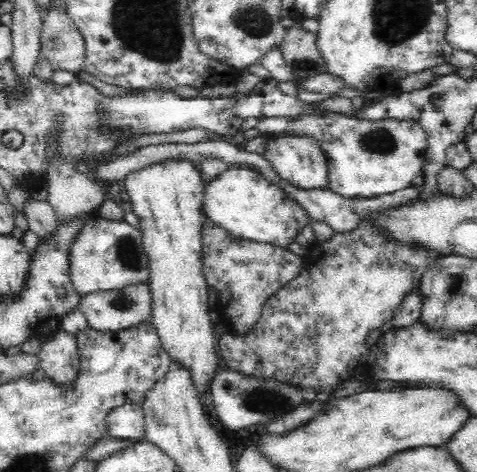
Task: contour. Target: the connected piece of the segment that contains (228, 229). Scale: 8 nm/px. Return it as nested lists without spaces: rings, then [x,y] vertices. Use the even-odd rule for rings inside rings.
[[[229,166],[216,178],[208,180],[206,188],[203,188],[201,211],[205,215],[205,220],[224,230],[232,239],[247,243],[270,244],[282,249],[287,249],[295,242],[296,233],[302,226],[310,224],[310,217],[299,204],[285,196],[281,188],[276,188],[259,172],[246,166]]]

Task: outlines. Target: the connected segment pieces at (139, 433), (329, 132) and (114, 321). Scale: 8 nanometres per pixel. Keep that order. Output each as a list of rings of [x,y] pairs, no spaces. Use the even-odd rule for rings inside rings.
[[[121,404],[105,418],[105,436],[110,439],[138,441],[145,436],[145,414],[141,404]]]
[[[326,112],[261,118],[257,119],[255,127],[268,141],[278,137],[294,138],[294,136],[315,139],[326,159],[327,188],[345,199],[375,199],[410,186],[423,168],[427,145],[424,130],[410,120],[368,120],[354,115]]]
[[[148,282],[127,284],[115,289],[94,292],[81,298],[79,308],[90,328],[95,331],[116,332],[151,322],[152,296]]]

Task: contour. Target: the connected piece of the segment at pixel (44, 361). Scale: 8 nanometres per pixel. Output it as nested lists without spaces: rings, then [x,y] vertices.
[[[58,329],[42,339],[37,355],[40,357],[41,370],[56,386],[68,388],[76,384],[76,376],[80,372],[80,355],[74,336]]]

